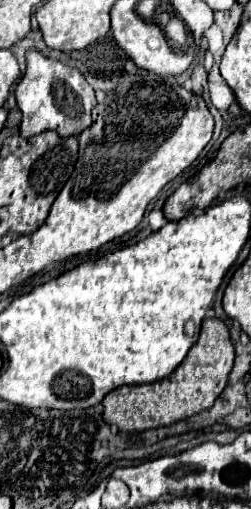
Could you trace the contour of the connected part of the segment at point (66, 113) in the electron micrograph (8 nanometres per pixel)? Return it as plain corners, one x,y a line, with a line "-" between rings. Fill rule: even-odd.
40,50
26,52
26,70
16,84
16,100
22,110
20,134
30,138
34,134
56,130
60,136
72,136
90,126
90,112
96,106
94,90
80,70
62,64
56,58
44,56

